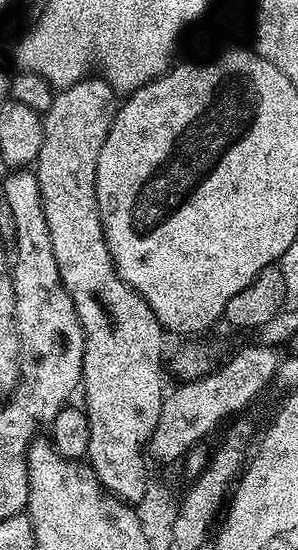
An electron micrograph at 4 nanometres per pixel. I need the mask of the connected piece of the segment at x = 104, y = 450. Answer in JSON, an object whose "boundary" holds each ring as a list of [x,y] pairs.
{"boundary":[[[86,77],[75,85],[60,88],[51,101],[51,109],[43,113],[45,132],[35,170],[43,213],[47,217],[47,233],[51,233],[51,249],[55,249],[55,265],[59,265],[59,277],[75,305],[75,313],[85,334],[81,387],[85,391],[83,410],[91,425],[87,462],[109,494],[136,505],[143,499],[147,486],[145,450],[161,416],[161,354],[165,351],[167,335],[143,296],[118,277],[101,224],[95,185],[99,149],[103,149],[103,141],[107,141],[118,106],[118,92],[103,77]]]}

